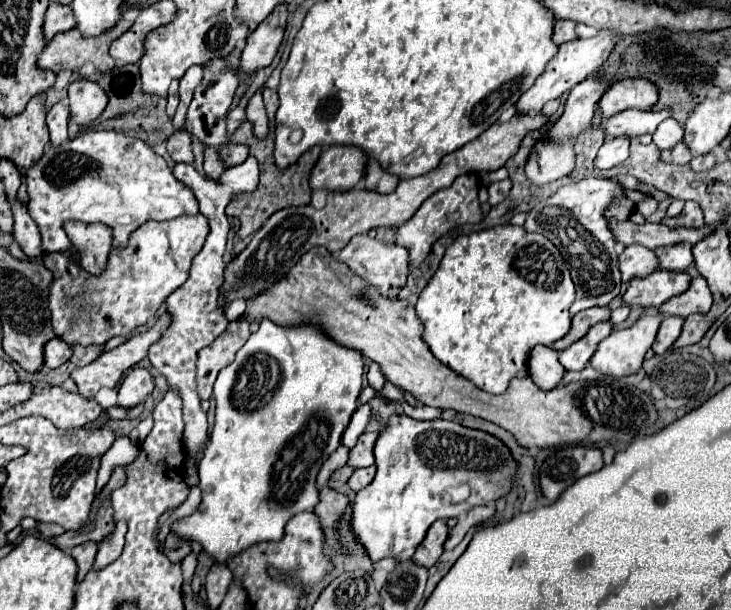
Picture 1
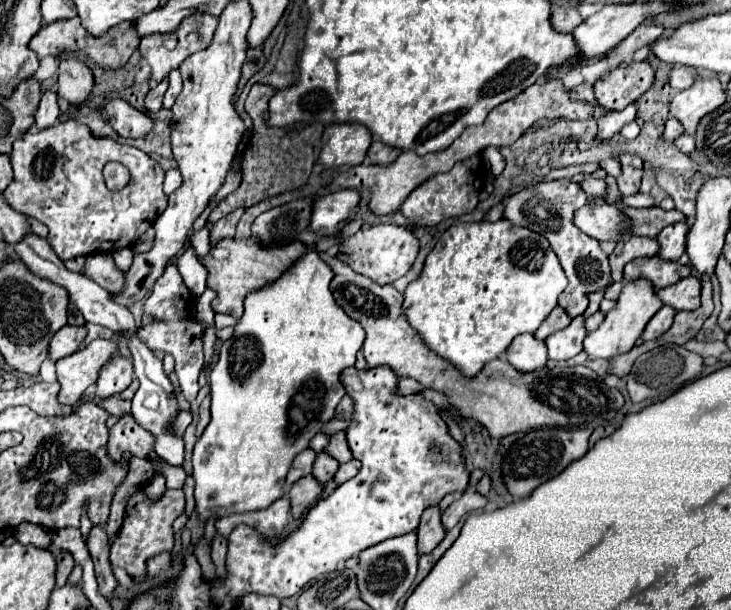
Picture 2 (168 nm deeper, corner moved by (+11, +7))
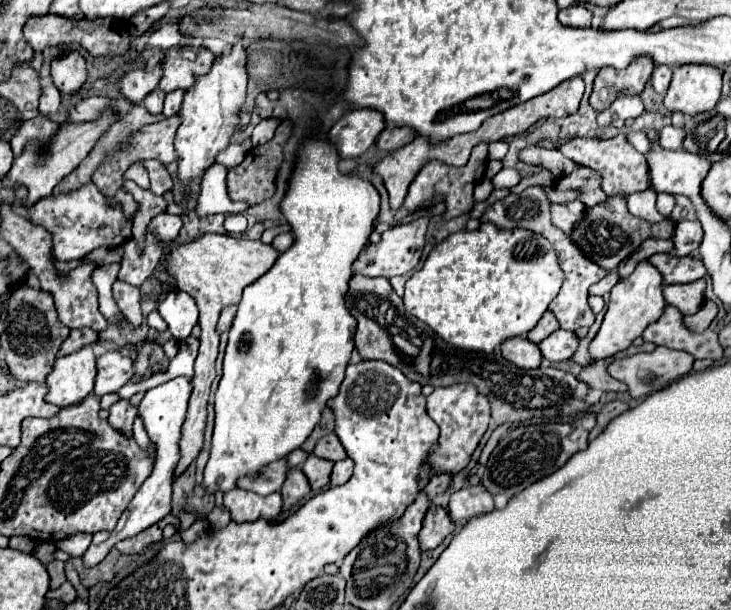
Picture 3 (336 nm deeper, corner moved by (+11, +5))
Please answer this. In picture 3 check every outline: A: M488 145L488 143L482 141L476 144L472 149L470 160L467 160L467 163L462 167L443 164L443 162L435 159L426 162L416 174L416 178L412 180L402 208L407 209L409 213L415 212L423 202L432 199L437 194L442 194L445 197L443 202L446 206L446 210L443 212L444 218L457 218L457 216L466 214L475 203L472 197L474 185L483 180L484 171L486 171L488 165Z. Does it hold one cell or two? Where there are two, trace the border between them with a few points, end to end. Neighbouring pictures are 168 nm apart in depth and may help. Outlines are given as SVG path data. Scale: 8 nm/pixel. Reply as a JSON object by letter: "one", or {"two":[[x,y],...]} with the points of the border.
{"A":"one"}

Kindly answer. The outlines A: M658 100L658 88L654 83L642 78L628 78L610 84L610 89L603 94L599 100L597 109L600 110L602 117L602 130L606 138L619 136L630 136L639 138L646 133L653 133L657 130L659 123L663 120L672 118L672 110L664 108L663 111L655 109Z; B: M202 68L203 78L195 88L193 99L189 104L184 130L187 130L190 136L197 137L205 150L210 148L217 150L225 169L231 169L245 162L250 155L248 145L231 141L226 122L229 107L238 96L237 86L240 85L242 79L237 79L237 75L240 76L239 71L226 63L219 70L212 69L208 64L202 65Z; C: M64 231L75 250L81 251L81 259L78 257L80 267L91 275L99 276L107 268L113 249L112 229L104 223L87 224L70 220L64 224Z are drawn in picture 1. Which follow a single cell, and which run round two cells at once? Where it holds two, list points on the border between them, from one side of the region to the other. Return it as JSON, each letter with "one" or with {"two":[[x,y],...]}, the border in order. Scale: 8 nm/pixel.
{"A":{"two":[[654,109],[628,108],[604,118]]},"B":"one","C":"one"}

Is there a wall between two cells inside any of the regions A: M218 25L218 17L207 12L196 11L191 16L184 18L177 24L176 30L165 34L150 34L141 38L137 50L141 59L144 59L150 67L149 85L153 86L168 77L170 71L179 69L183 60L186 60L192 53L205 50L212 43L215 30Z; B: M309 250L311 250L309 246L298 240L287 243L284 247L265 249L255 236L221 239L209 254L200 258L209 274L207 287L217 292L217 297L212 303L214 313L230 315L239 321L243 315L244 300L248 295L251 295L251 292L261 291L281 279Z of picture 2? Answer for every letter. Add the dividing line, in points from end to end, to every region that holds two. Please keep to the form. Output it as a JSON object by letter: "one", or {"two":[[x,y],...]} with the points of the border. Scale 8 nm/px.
{"A":"one","B":"one"}

